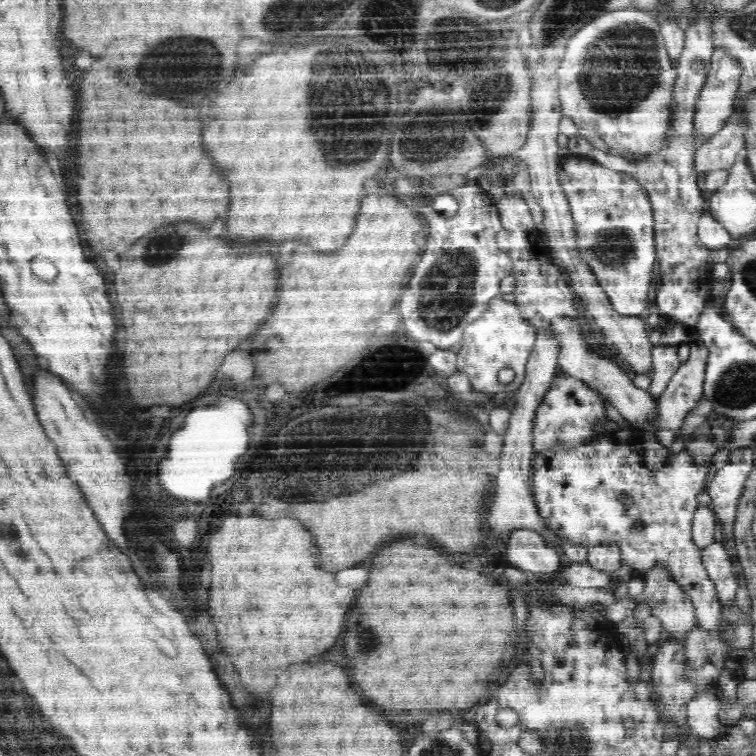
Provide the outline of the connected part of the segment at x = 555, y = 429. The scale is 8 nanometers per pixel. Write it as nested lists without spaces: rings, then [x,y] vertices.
[[[556,370],[556,374],[550,380],[548,390],[544,392],[540,404],[534,410],[534,418],[531,418],[532,449],[534,452],[570,451],[586,447],[600,438],[616,441],[613,435],[616,431],[610,428],[609,402],[606,402],[604,397],[601,390],[593,388],[581,378]]]

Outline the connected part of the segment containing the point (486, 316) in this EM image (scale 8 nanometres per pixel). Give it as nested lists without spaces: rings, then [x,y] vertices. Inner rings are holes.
[[[499,295],[489,302],[488,310],[478,320],[466,326],[464,340],[457,353],[457,371],[470,376],[475,391],[480,394],[518,391],[522,387],[527,360],[536,340],[535,330],[522,320],[515,304],[504,301]],[[504,368],[516,373],[514,380],[508,382],[507,386],[498,380],[498,373]]]

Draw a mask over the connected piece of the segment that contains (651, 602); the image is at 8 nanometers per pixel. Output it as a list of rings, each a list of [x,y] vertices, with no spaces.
[[[656,561],[653,565],[646,567],[641,578],[644,581],[644,589],[640,600],[648,604],[652,614],[662,621],[664,631],[669,632],[676,639],[684,640],[695,623],[694,606],[688,589],[684,589],[684,585],[676,581],[672,567],[664,565],[662,561]]]

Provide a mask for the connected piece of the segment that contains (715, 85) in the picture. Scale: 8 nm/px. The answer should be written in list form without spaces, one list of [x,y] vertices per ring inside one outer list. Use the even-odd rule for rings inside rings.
[[[724,45],[715,46],[707,80],[700,91],[699,100],[695,105],[693,130],[696,130],[696,133],[698,133],[699,142],[704,142],[709,136],[712,136],[720,128],[724,119],[733,111],[742,71],[742,61],[740,61],[738,56],[734,55]]]

